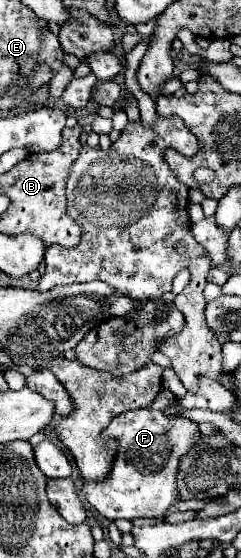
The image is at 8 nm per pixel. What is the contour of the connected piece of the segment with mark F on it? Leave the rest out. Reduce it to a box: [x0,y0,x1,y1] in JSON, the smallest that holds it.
[83,409,201,519]

